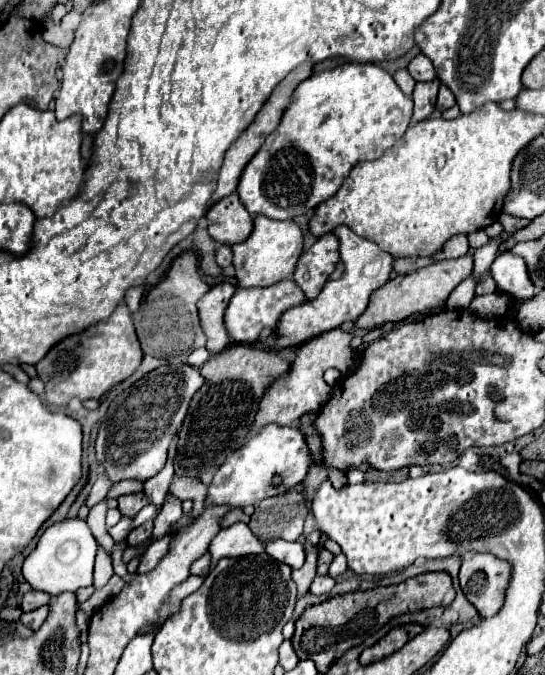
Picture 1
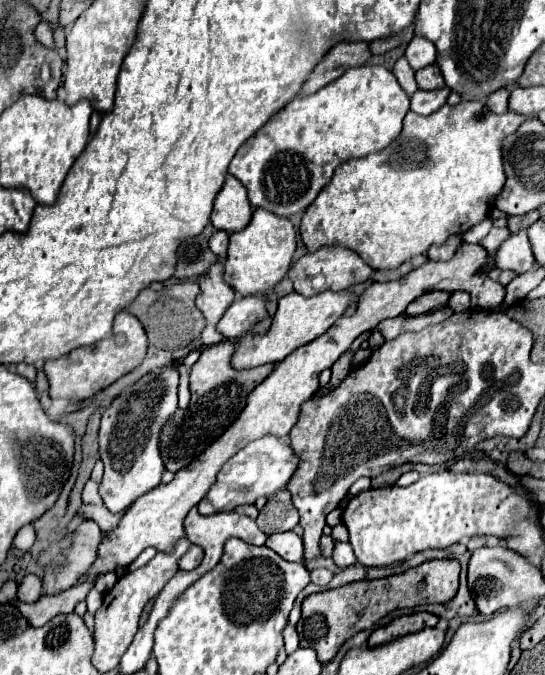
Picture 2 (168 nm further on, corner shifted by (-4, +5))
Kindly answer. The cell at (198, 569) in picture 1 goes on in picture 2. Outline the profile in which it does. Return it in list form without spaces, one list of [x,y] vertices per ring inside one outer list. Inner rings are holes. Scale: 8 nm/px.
[[[192,546],[182,558],[180,558],[180,570],[196,570],[202,562],[204,550],[200,546]]]

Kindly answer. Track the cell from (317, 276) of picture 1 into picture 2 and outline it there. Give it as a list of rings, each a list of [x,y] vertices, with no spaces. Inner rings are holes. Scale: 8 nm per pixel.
[[[326,246],[326,248],[320,248],[318,252],[314,254],[304,254],[288,272],[288,276],[292,278],[294,282],[294,290],[300,292],[302,296],[314,296],[318,292],[326,292],[326,290],[346,290],[354,284],[362,284],[366,280],[370,280],[372,276],[372,268],[352,250],[348,248],[336,248],[336,246]],[[320,278],[320,284],[316,284],[314,280]]]

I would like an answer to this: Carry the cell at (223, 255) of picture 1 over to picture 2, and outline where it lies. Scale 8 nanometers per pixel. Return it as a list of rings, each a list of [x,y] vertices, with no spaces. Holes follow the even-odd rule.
[[[216,230],[210,238],[210,250],[216,254],[216,256],[224,256],[226,254],[226,248],[228,248],[228,234],[224,230]]]

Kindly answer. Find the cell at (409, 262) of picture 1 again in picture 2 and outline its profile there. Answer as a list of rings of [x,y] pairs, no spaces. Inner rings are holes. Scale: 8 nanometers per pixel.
[[[422,254],[422,256],[414,256],[414,258],[410,258],[410,260],[406,260],[402,266],[398,266],[398,268],[394,268],[394,270],[376,270],[374,272],[374,276],[372,276],[372,280],[376,282],[376,280],[398,280],[398,278],[402,278],[404,274],[408,274],[412,268],[418,268],[418,266],[422,266],[424,262],[426,262],[428,258]]]

